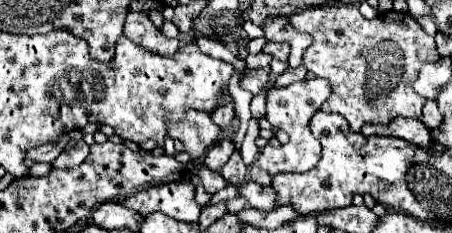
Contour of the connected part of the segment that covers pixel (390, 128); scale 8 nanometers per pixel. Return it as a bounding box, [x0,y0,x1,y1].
[361,117,431,147]

